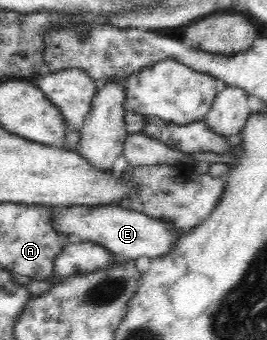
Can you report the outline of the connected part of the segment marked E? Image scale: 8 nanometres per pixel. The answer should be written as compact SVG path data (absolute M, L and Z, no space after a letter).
M118 205L53 207L53 227L71 239L99 244L113 253L118 262L137 260L141 256L159 258L171 251L178 242L179 231L173 223L147 216L142 212Z

